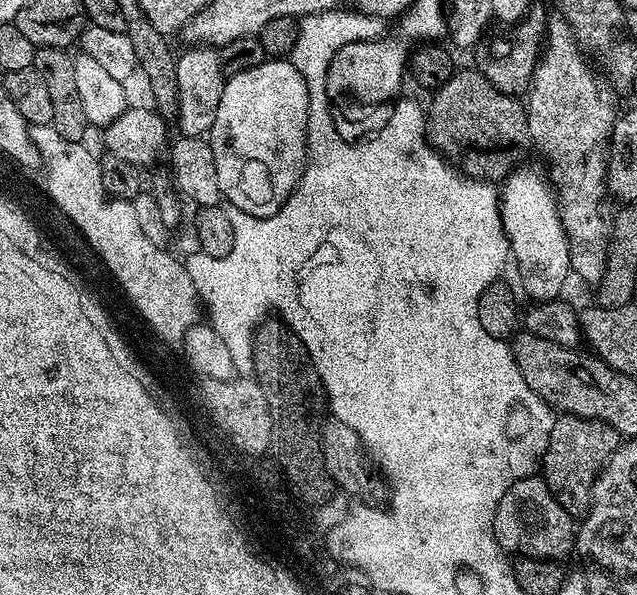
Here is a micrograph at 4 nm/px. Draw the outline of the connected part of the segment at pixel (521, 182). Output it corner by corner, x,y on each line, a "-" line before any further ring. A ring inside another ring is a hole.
527,164
519,165
506,175
500,186
502,223
510,242
513,265
518,265
522,286
534,300
554,300
559,297
566,277
570,278
568,240
558,215
556,191
547,175
533,170

